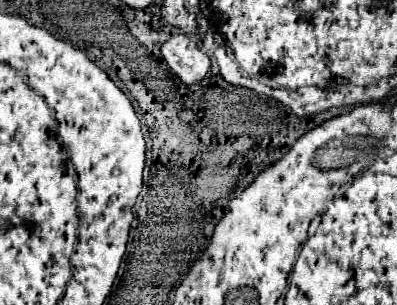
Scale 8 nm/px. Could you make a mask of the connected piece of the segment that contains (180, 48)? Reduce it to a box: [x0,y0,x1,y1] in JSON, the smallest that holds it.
[162,34,210,86]

